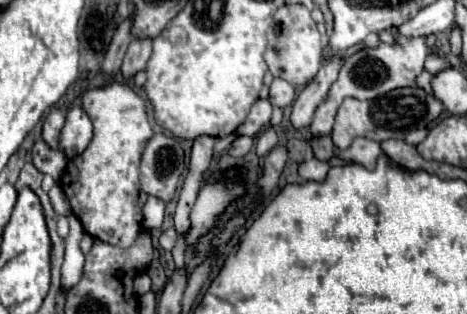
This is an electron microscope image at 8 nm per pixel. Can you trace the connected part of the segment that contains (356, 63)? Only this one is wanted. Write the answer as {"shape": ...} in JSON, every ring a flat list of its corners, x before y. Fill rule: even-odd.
{"shape":[[395,30,393,36,397,38,395,46,381,44,377,50,361,50,339,72,337,82,331,86,327,98,321,102,321,106,315,110,313,122,311,122,311,136,331,136,331,126,337,114,337,108,345,98,357,98,357,100,369,100,377,98,381,94,387,94,389,90,401,88,401,86,413,86,415,78,423,70,423,62,429,56,429,50,425,46,425,38,401,38]]}

